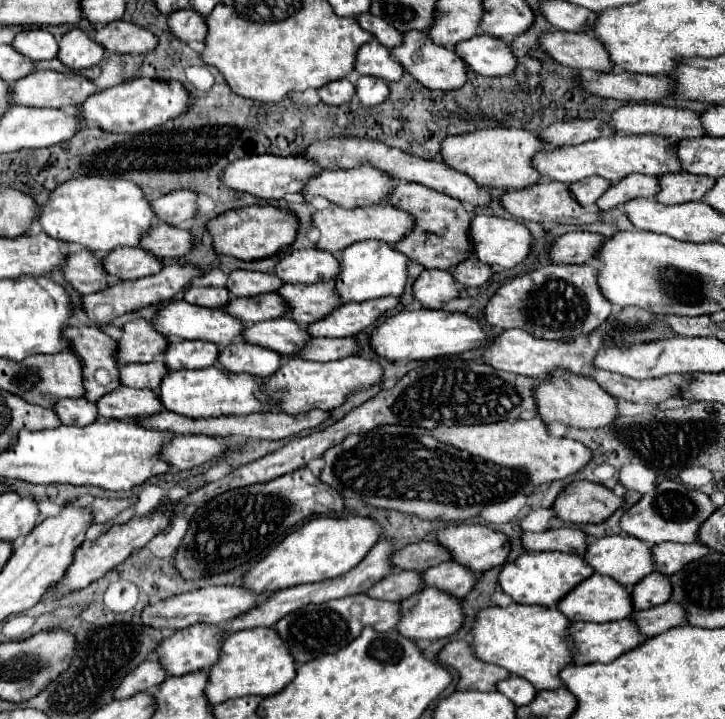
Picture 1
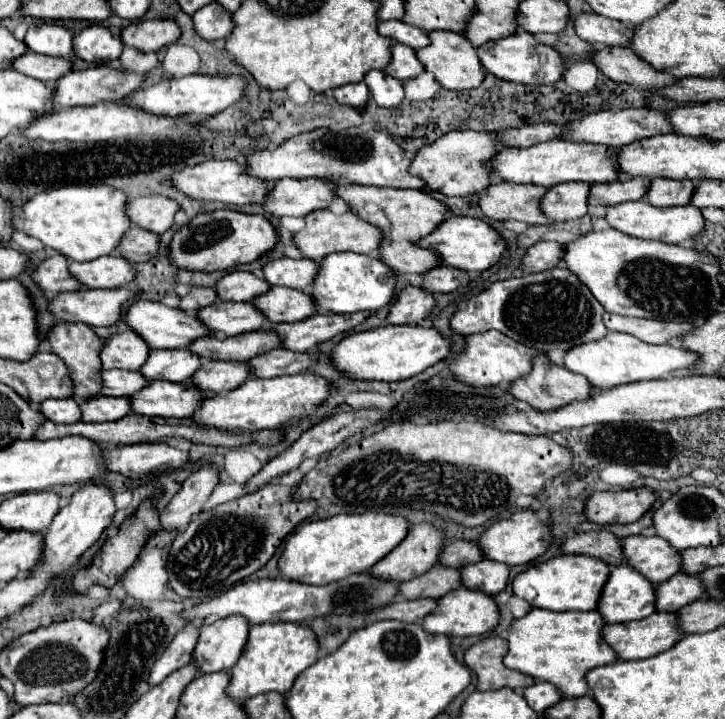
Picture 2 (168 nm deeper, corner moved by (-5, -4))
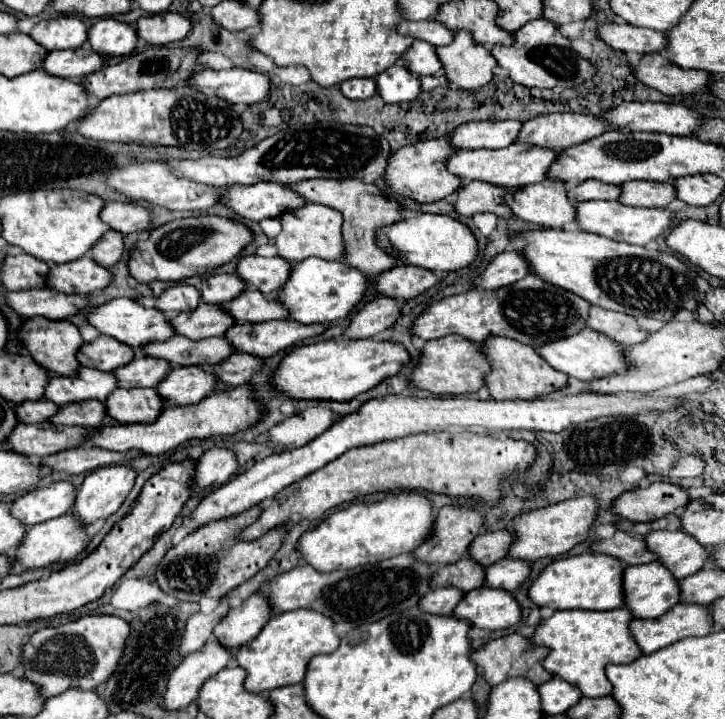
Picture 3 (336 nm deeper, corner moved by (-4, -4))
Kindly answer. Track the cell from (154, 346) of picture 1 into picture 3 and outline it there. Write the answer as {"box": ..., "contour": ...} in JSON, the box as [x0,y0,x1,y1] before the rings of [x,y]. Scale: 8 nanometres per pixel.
{"box":[77,336,133,372],"contour":[[[101,336],[89,344],[83,344],[83,348],[77,352],[77,360],[81,366],[97,368],[103,372],[117,370],[133,360],[133,348],[125,348],[125,344],[117,344],[111,336]]]}

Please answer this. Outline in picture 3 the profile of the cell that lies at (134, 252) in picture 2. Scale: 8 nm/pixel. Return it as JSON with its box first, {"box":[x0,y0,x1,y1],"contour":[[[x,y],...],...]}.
{"box":[91,232,123,268],"contour":[[[105,232],[105,236],[91,248],[91,254],[93,254],[93,260],[97,264],[105,264],[105,268],[113,268],[121,256],[123,256],[123,234],[121,232]]]}

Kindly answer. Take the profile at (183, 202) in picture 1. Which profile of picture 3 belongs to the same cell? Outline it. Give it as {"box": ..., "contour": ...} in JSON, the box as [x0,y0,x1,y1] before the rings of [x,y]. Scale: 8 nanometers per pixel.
{"box":[101,202,153,234],"contour":[[[109,202],[101,210],[101,220],[121,234],[141,232],[151,226],[153,214],[135,202]]]}

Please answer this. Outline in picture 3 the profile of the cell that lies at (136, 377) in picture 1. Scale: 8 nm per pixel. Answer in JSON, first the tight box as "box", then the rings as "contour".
{"box":[45,368,117,406],"contour":[[[79,368],[79,374],[73,378],[55,376],[47,388],[45,398],[53,400],[57,406],[65,406],[69,402],[85,402],[85,400],[101,400],[117,390],[117,376],[113,372],[101,372],[95,368]]]}

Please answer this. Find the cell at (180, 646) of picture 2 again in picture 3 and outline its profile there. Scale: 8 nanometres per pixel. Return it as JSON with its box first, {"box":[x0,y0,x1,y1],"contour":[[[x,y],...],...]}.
{"box":[179,600,229,656],"contour":[[[221,600],[217,610],[211,612],[211,614],[203,614],[203,612],[197,612],[193,614],[189,620],[187,620],[187,626],[185,626],[185,632],[183,632],[183,638],[181,638],[181,644],[179,644],[179,654],[181,656],[187,656],[191,652],[197,652],[211,636],[213,636],[213,628],[215,624],[225,618],[225,614],[229,612],[229,606],[227,606],[227,600]]]}

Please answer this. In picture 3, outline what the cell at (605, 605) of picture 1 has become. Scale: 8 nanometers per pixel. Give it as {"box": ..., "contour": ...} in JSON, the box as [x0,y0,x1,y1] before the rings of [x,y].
{"box":[623,564,679,618],"contour":[[[659,564],[627,566],[623,570],[623,606],[633,618],[659,618],[679,600],[679,582]]]}

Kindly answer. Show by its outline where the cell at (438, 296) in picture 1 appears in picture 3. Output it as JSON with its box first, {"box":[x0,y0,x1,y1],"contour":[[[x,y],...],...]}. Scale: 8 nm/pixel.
{"box":[345,296,401,338],"contour":[[[379,296],[367,302],[351,320],[349,328],[345,330],[347,338],[373,338],[385,328],[393,326],[395,320],[401,316],[401,302]]]}

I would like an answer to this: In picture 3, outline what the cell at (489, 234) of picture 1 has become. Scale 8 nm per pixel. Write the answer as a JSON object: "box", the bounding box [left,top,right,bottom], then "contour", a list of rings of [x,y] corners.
{"box":[377,214,479,272],"contour":[[[421,214],[417,218],[407,218],[397,224],[385,226],[377,232],[377,244],[387,252],[387,240],[389,250],[393,256],[399,258],[399,262],[421,266],[433,272],[451,272],[461,270],[469,266],[473,260],[477,260],[479,246],[473,232],[459,220],[451,216],[439,216],[439,214]]]}

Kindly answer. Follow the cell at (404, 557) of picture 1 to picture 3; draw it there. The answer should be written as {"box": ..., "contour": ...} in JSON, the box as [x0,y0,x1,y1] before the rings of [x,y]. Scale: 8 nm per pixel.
{"box":[469,530,513,568],"contour":[[[507,530],[483,532],[469,546],[469,556],[473,560],[477,560],[477,564],[481,564],[483,568],[487,568],[489,564],[493,564],[493,562],[497,562],[497,560],[501,560],[501,558],[507,556],[511,540],[513,540],[513,536]]]}

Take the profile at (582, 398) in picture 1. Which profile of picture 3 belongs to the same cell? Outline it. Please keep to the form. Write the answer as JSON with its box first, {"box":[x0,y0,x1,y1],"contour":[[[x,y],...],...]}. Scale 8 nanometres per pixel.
{"box":[483,338,569,400],"contour":[[[489,338],[483,344],[483,350],[493,366],[491,374],[487,376],[487,388],[491,390],[491,396],[497,400],[527,400],[535,396],[551,396],[555,392],[561,392],[561,388],[567,388],[569,378],[563,372],[557,372],[555,368],[549,368],[537,352],[525,344],[519,344],[517,340],[509,338]]]}

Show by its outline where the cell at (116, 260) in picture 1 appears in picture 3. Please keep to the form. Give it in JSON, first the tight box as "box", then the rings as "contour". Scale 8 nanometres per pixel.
{"box":[47,256,113,294],"contour":[[[91,256],[73,260],[69,264],[57,264],[47,274],[49,288],[63,294],[91,294],[93,290],[107,288],[113,282],[113,274],[99,266]]]}

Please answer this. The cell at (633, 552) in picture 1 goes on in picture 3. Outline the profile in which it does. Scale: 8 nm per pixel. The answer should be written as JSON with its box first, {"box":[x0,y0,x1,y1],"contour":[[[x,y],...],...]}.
{"box":[645,530,709,580],"contour":[[[681,530],[649,532],[645,544],[657,556],[657,562],[663,562],[665,568],[669,568],[675,580],[695,574],[709,560],[709,550]]]}

